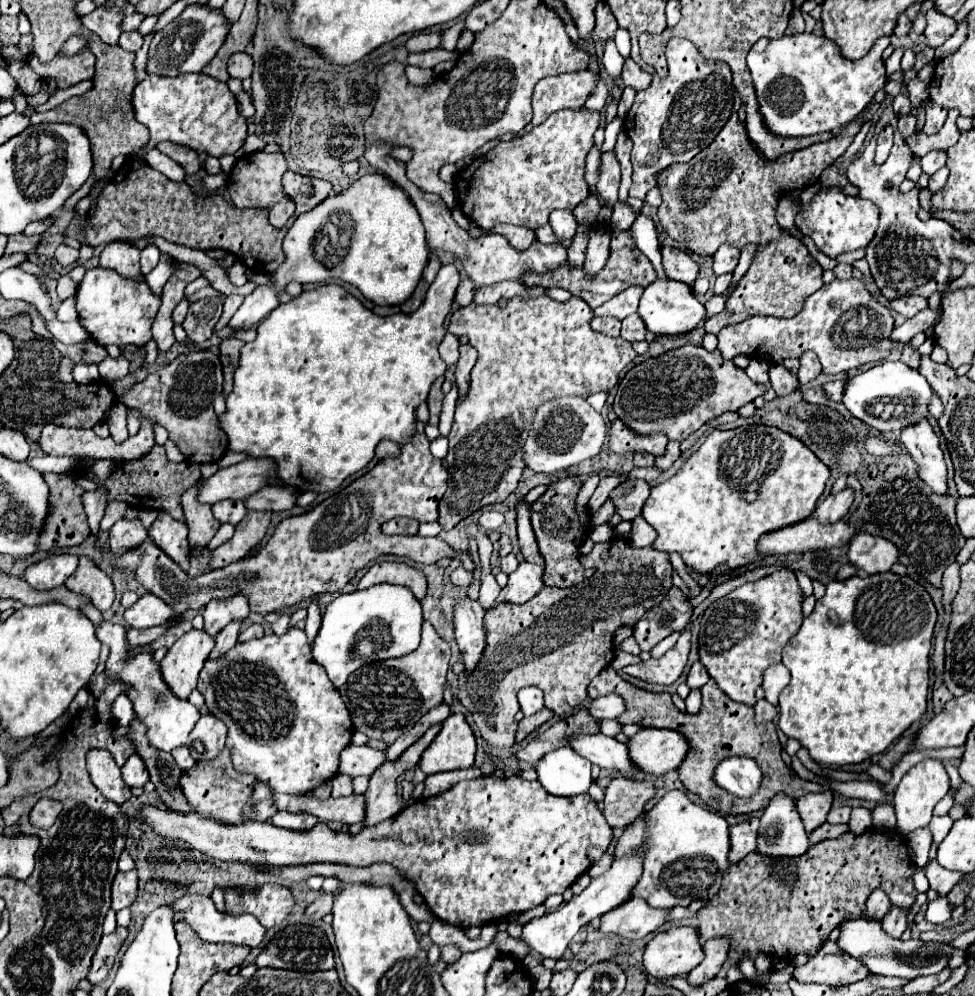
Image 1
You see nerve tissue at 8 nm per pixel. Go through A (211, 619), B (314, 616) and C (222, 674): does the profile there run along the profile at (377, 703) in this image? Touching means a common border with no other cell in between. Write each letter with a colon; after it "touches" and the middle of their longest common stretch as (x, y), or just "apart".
A: apart
B: apart
C: touches (347, 709)

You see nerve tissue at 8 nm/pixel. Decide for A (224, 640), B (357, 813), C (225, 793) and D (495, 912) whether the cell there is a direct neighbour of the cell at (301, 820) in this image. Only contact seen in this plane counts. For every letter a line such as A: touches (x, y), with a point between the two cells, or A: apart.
A: apart
B: touches (303, 811)
C: apart
D: touches (292, 829)

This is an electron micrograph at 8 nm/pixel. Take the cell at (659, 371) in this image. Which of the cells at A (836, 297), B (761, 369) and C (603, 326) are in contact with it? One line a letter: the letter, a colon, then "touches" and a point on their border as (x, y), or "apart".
A: touches (722, 355)
B: touches (753, 380)
C: apart

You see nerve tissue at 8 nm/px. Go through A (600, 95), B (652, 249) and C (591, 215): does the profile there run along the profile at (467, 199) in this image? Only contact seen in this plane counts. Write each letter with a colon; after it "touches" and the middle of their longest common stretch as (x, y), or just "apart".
A: touches (591, 110)
B: apart
C: touches (580, 201)

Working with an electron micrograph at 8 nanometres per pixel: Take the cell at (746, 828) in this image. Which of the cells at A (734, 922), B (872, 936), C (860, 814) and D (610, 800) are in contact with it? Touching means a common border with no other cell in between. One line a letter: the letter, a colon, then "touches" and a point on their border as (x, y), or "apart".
A: touches (744, 857)
B: apart
C: apart
D: apart

